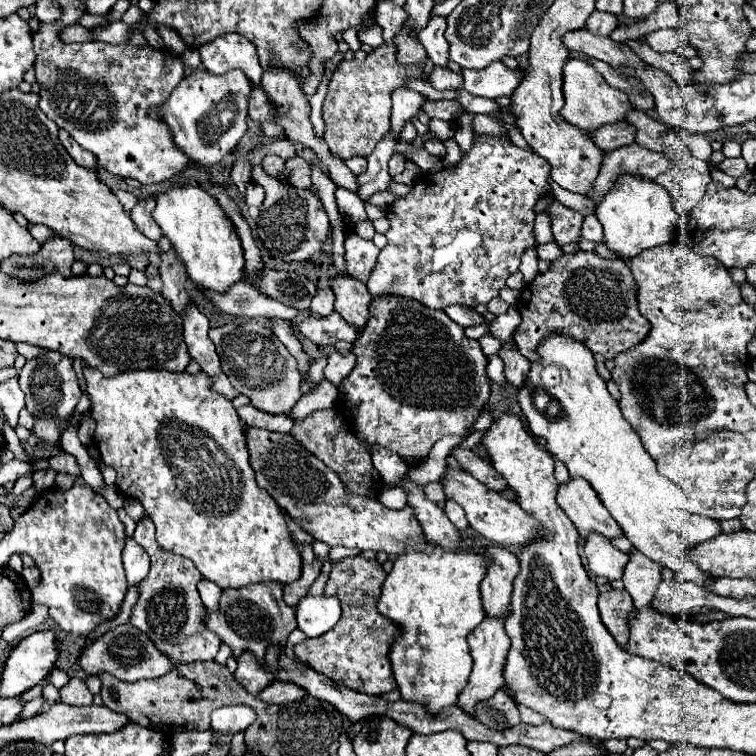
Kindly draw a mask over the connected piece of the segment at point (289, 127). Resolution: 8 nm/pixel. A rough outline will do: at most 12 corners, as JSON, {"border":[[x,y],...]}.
{"border":[[288,70],[262,74],[262,90],[284,136],[306,146],[338,186],[356,176],[316,136],[310,102]]}

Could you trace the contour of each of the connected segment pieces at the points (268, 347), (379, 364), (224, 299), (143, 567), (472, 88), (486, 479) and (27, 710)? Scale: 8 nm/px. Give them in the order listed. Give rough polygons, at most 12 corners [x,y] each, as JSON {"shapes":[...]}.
{"shapes":[[[260,322],[210,328],[232,386],[270,414],[302,396],[296,360]],[[376,296],[338,408],[422,462],[490,398],[442,310]],[[246,286],[228,294],[206,294],[218,310],[232,316],[298,316],[272,298],[260,298]],[[126,536],[122,556],[130,586],[150,570],[146,550]],[[492,62],[462,68],[464,88],[474,96],[510,96],[522,68]],[[456,446],[460,468],[496,492],[508,488],[488,460]],[[44,698],[25,703],[19,720],[37,715]]]}

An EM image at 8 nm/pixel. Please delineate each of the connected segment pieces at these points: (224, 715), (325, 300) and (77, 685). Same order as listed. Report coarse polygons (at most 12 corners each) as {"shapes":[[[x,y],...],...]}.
{"shapes":[[[248,706],[212,712],[212,730],[244,732],[256,720]],[[318,290],[310,310],[320,316],[334,312],[334,292]],[[80,678],[60,690],[64,704],[92,704],[92,692]]]}

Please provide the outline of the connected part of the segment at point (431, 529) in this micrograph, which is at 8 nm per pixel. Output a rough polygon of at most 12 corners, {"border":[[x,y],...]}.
{"border":[[402,476],[398,486],[420,522],[426,540],[462,548],[456,526],[422,486]]}

